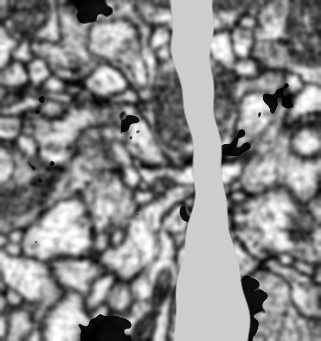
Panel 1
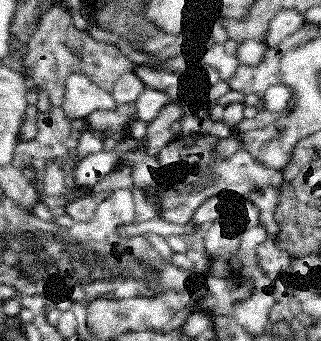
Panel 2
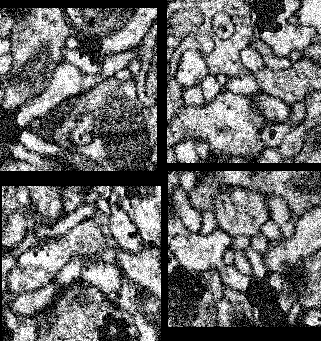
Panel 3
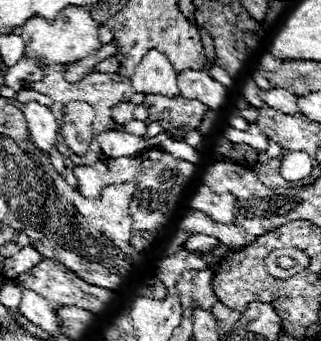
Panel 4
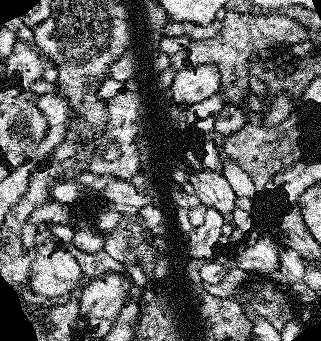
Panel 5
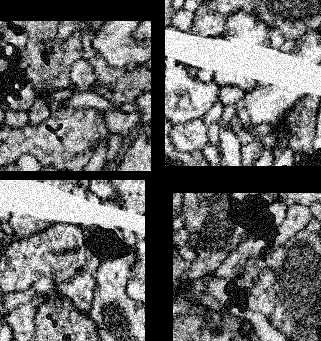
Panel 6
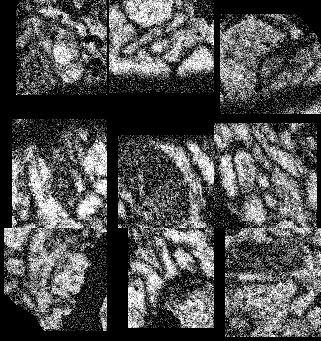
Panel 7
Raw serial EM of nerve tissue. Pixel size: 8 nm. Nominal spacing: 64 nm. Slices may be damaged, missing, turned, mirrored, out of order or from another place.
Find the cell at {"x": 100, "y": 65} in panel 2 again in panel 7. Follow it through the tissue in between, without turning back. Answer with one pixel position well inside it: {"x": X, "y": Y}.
{"x": 229, "y": 51}

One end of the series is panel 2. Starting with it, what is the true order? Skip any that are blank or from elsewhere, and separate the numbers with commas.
2, 4, 7, 5, 3, 6, 1

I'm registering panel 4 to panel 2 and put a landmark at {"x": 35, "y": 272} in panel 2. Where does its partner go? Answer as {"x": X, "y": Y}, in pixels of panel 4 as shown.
{"x": 17, "y": 201}

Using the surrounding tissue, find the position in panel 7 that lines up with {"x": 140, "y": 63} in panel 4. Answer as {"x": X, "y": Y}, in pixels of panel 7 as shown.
{"x": 188, "y": 52}

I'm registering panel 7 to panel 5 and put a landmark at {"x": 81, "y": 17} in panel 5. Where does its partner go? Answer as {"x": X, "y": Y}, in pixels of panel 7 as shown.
{"x": 28, "y": 71}

